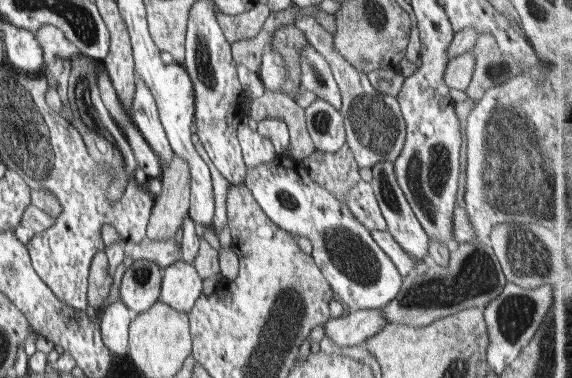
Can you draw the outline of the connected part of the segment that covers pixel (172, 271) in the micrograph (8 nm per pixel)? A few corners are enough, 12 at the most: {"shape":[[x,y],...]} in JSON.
{"shape":[[192,264],[165,269],[160,300],[188,313],[203,291]]}

